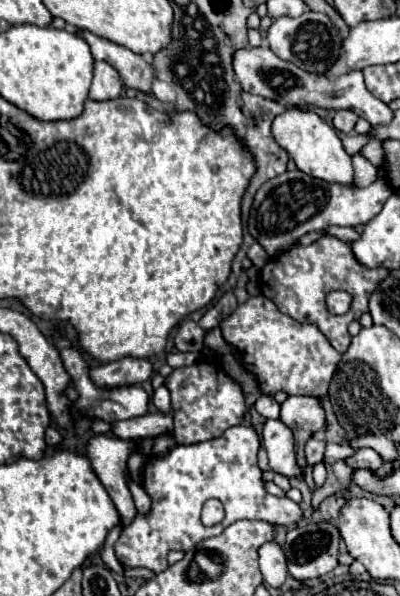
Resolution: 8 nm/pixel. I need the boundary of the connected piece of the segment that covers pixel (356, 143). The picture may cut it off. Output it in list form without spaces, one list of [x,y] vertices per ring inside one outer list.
[[[338,131],[337,134],[342,140],[344,149],[351,156],[355,153],[358,153],[361,150],[361,148],[370,140],[370,138],[368,138],[368,136],[366,135],[354,136],[354,138],[350,138],[350,134],[345,135]]]

